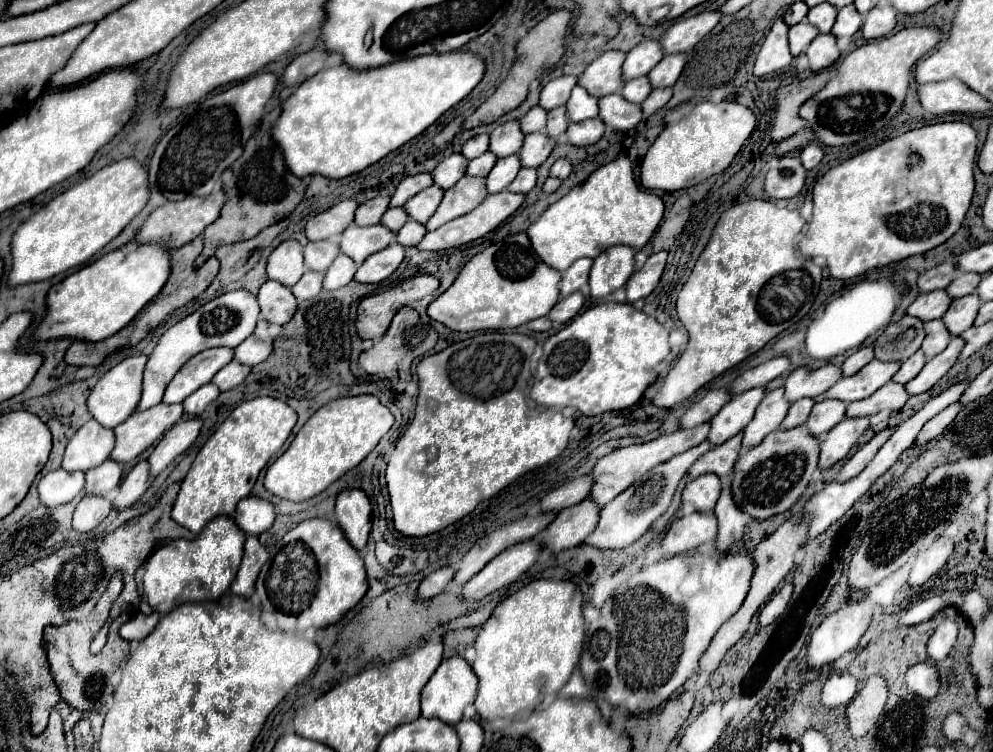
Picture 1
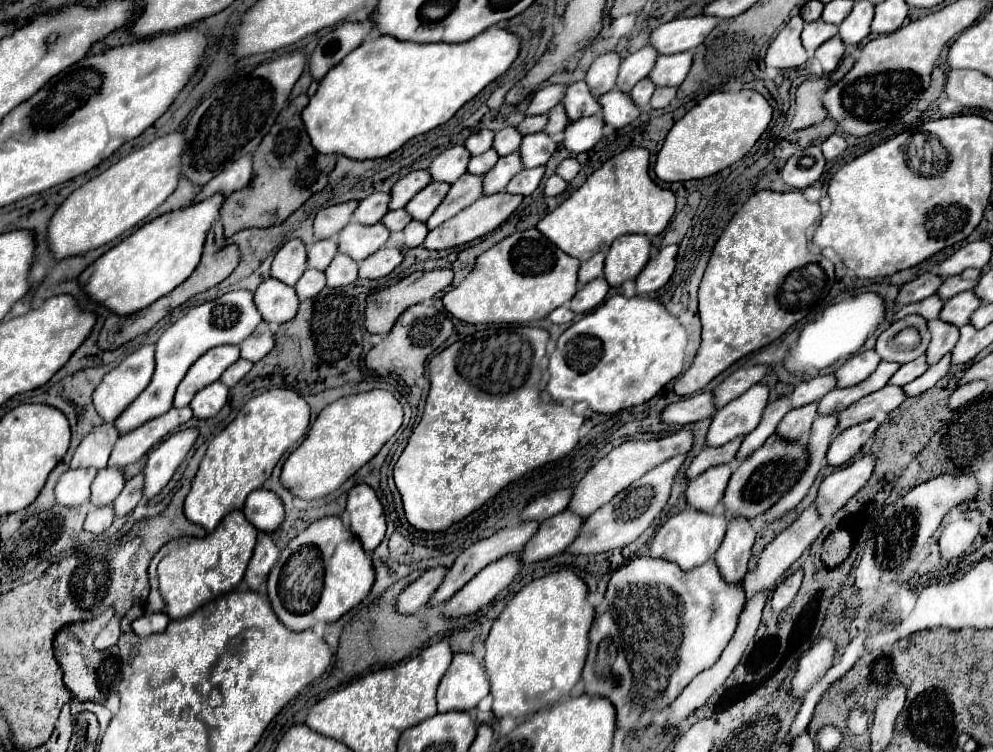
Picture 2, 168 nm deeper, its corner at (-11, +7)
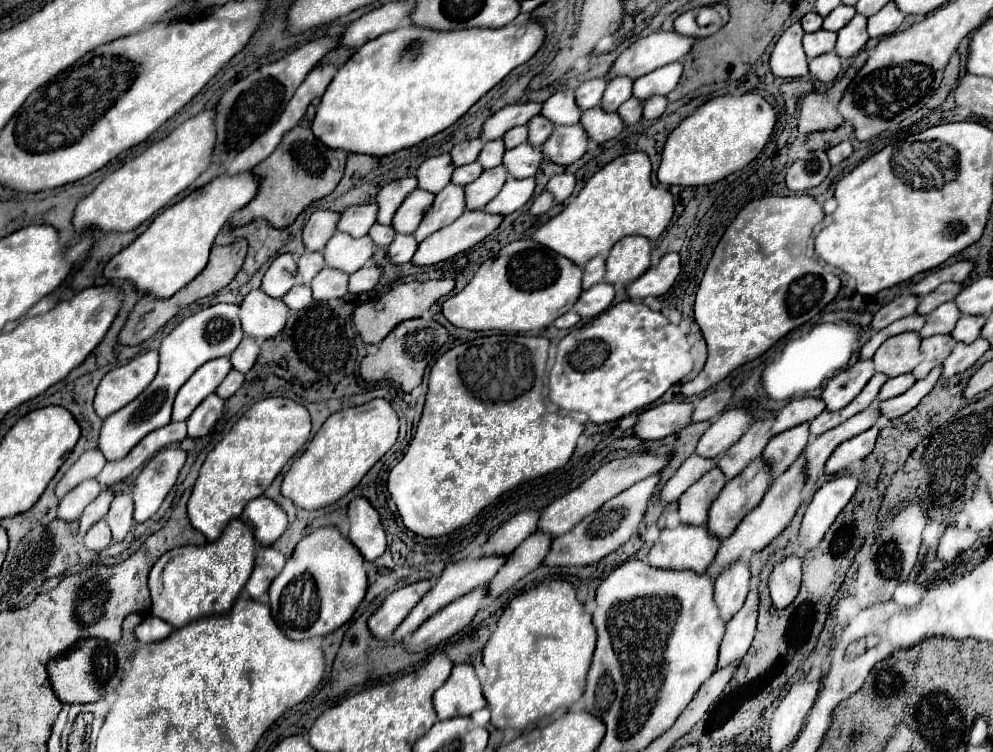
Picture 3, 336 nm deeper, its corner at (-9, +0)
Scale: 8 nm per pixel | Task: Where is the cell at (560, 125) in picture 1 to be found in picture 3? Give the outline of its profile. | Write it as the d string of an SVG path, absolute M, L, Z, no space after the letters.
M541 115L533 117L527 127L529 127L529 143L533 147L541 147L543 141L549 139L549 133L555 129L555 125L547 117L541 117Z

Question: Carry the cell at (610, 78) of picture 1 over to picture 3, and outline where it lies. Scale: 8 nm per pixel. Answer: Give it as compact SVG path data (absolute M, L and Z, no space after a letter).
M597 77L597 79L589 79L585 83L581 83L575 91L575 97L577 97L577 105L585 111L585 109L591 109L591 107L597 107L601 103L601 97L605 93L605 87L607 87L609 79L607 77Z

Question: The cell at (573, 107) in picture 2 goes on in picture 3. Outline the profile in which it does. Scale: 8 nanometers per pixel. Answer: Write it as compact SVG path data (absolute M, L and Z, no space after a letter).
M565 89L553 93L541 109L541 115L553 121L555 125L577 125L581 119L581 109L575 101L575 91Z

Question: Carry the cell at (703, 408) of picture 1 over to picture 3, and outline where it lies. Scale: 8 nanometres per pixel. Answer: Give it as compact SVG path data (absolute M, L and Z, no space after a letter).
M661 403L639 415L635 433L641 439L663 439L687 427L691 423L691 415L691 403Z

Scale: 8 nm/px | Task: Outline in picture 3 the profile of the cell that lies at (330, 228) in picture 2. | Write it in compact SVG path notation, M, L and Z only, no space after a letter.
M315 211L303 229L305 247L309 251L323 251L327 241L337 231L339 217L341 213L335 213L335 211Z

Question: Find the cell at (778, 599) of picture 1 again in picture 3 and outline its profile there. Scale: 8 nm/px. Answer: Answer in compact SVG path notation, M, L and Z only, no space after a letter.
M787 557L775 565L769 577L769 593L775 609L785 609L797 597L801 587L801 561L797 557Z

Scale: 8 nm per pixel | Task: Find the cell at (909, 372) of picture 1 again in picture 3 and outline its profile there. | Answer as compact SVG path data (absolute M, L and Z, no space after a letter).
M905 373L905 375L899 375L899 377L891 377L887 379L887 383L883 385L881 393L879 393L879 401L883 399L891 399L891 397L897 397L901 393L905 393L917 379L911 375L911 373Z

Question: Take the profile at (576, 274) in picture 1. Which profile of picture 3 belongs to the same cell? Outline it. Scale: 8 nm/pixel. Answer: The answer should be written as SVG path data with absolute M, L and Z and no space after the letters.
M603 255L593 257L585 265L585 271L583 271L583 289L589 289L589 287L601 283L603 275L605 275L605 257Z

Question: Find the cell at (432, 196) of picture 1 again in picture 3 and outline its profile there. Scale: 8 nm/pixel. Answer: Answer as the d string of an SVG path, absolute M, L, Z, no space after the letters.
M415 189L413 193L409 193L409 197L403 201L403 205L397 209L393 217L393 223L391 223L393 229L397 233L413 233L423 221L433 201L435 201L435 195L425 193L421 189Z

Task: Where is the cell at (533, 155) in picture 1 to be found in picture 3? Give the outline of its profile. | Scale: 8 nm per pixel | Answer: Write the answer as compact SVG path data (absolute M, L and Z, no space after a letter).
M529 143L505 151L505 157L503 157L503 165L507 167L509 175L515 179L525 179L535 175L541 161L543 161L543 151Z

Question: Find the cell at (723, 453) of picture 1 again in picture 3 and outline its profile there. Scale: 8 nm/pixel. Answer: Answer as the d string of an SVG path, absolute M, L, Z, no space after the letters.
M691 455L681 467L679 471L667 481L667 485L661 489L661 501L663 503L671 503L677 501L695 481L699 481L709 469L715 469L719 463L719 457L715 459L703 459L697 455Z

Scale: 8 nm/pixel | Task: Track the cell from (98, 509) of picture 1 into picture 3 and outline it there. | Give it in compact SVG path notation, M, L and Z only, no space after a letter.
M103 519L97 521L97 523L85 533L83 543L85 543L85 547L91 549L91 551L101 551L101 549L105 549L105 547L111 543L111 529L109 529L109 525L107 525Z

